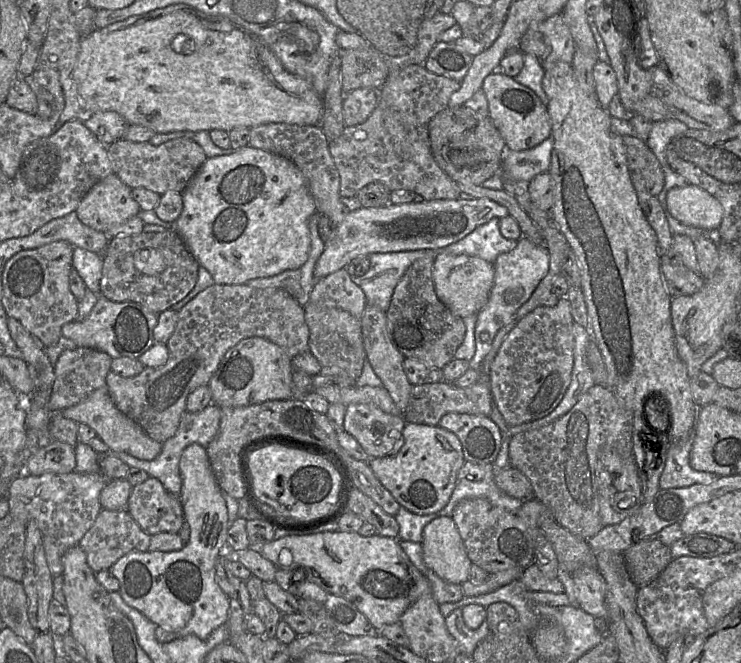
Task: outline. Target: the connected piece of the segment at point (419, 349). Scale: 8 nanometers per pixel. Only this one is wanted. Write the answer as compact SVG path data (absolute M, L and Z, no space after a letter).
M434 258L412 263L396 285L388 310L387 329L394 347L404 358L417 359L430 367L443 369L462 344L466 326L438 298L433 282Z

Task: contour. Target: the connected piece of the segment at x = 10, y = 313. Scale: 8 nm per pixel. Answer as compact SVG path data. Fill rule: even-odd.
M61 240L23 250L13 255L3 270L2 305L7 316L18 320L45 348L56 345L62 336L62 327L77 319L79 301L69 288L73 248Z

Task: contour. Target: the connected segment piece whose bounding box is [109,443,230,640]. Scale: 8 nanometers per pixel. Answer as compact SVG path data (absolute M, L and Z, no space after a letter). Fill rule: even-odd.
M197 443L188 445L181 455L179 470L182 479L179 498L185 523L190 528L189 541L178 551L133 551L127 553L109 568L109 572L119 581L119 594L127 605L141 612L157 626L177 634L178 638L195 635L205 640L228 619L230 598L217 584L215 570L219 551L227 546L229 519L226 502L211 468L207 451L203 446Z

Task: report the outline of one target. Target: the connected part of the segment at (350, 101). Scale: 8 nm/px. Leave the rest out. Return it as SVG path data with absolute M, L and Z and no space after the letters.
M361 88L345 94L343 99L343 120L345 127L364 123L376 108L380 89Z

